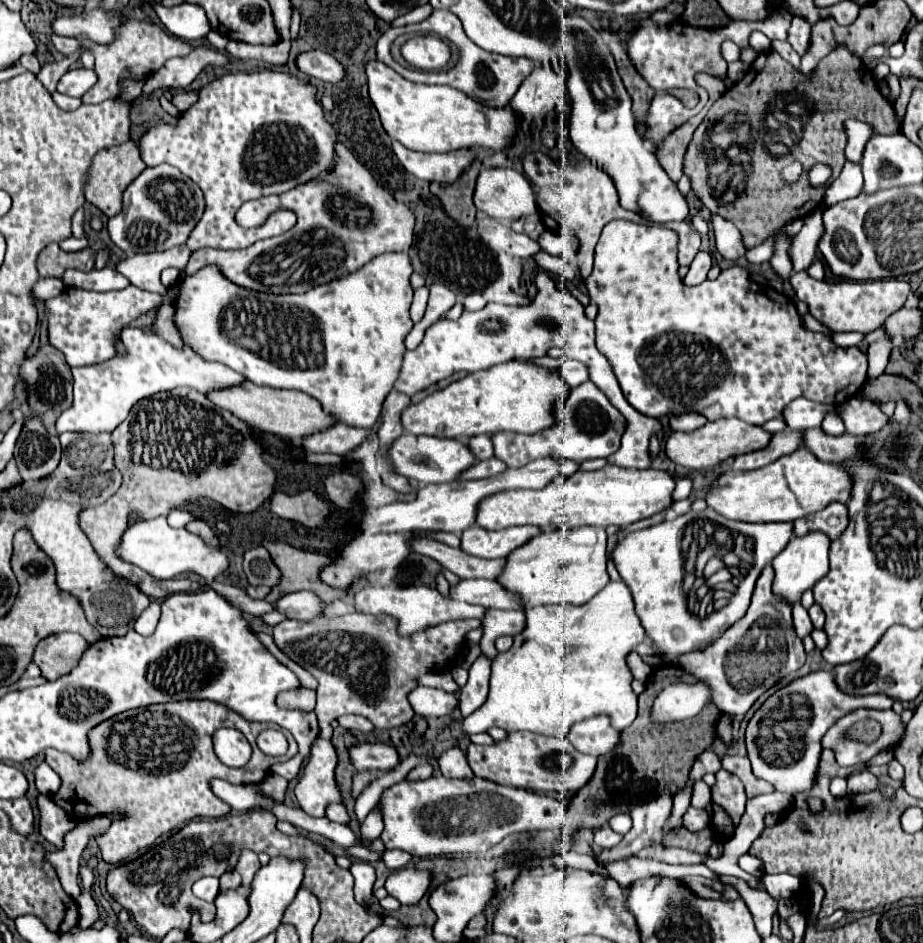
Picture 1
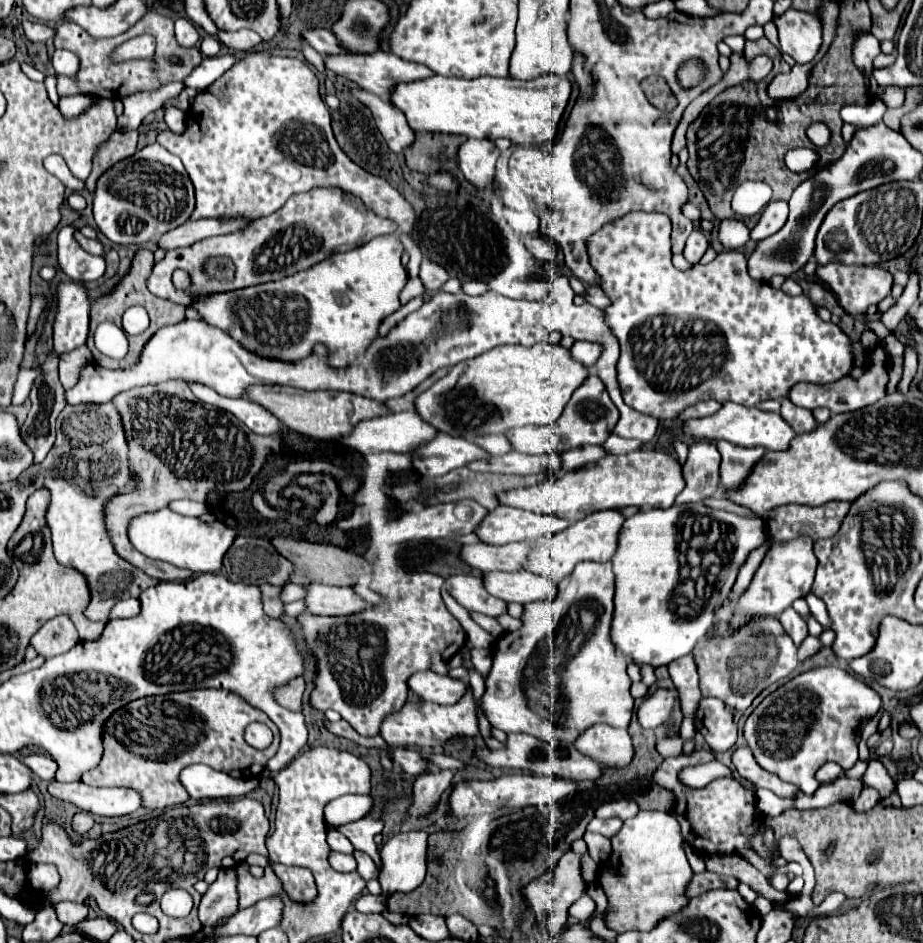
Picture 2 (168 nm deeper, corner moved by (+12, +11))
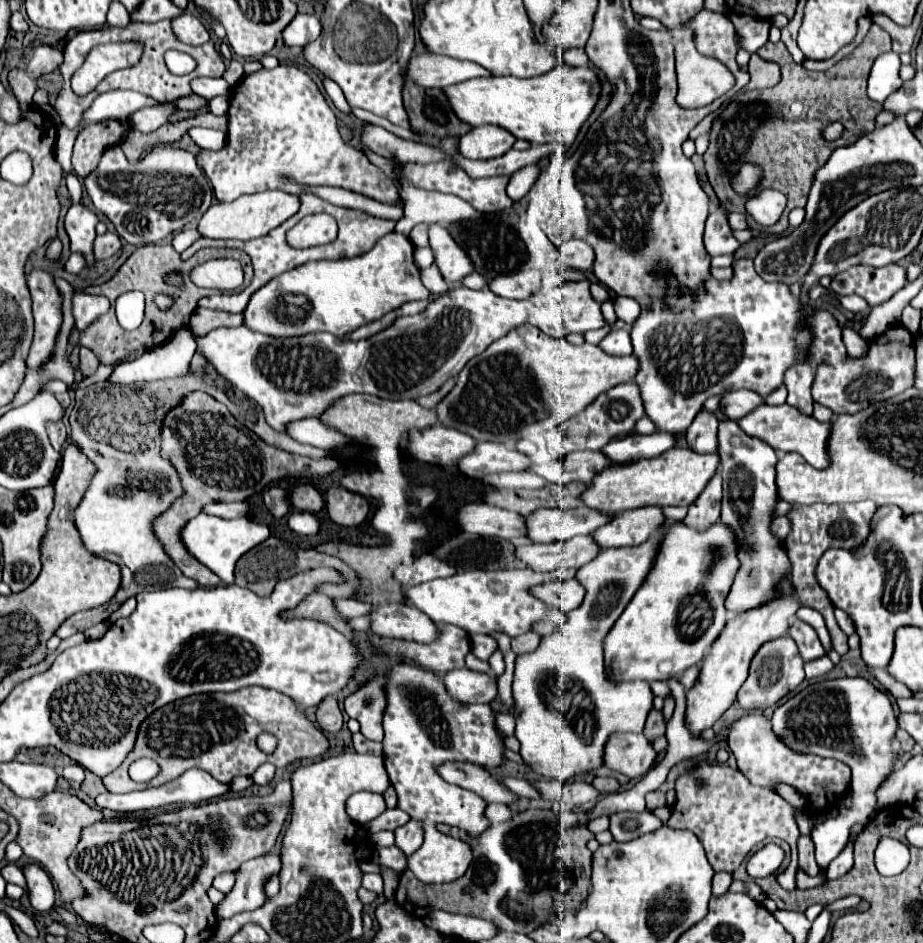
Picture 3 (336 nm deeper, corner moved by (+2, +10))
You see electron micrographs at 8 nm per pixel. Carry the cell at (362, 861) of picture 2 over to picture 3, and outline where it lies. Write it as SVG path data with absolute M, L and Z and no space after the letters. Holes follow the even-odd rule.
M365 874L365 876L363 876L363 886L365 886L367 890L377 892L377 894L383 892L383 880L381 880L379 874Z

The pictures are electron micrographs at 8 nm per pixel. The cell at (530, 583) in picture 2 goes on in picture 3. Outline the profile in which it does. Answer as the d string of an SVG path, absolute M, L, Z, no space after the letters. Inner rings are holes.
M571 578L571 580L561 580L561 582L537 584L529 588L529 594L533 594L535 598L543 600L545 604L553 608L569 612L577 608L577 604L581 604L581 596L585 596L583 590L585 588L581 588L581 584L577 584L577 580Z

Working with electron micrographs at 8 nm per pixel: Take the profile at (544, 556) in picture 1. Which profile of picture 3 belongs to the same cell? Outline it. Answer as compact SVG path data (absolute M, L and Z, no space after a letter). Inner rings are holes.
M641 506L615 514L607 524L593 532L595 544L605 548L623 548L643 544L653 532L657 532L665 522L661 508Z

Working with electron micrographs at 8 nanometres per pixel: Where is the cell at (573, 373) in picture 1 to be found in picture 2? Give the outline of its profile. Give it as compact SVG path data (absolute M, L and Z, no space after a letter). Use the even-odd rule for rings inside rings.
M575 341L575 345L571 347L573 359L583 363L585 367L593 367L593 363L599 359L601 353L603 353L603 347L599 343L591 343L591 341Z

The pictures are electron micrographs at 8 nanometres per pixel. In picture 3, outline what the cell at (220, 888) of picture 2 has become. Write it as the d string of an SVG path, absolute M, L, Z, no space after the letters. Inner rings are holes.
M269 854L269 856L261 856L245 862L237 870L237 880L233 890L225 894L225 898L215 906L217 918L225 920L239 912L259 908L267 900L263 892L263 882L269 876L279 874L279 870L281 870L281 860L277 854Z

